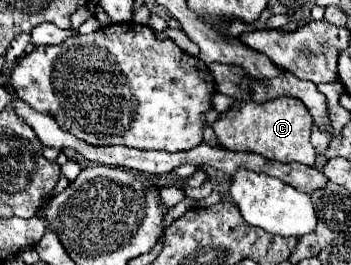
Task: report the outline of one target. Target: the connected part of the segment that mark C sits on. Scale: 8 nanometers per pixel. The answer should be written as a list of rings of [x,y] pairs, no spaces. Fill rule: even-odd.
[[[279,97],[271,99],[263,105],[259,103],[241,103],[237,101],[231,111],[227,111],[215,125],[213,131],[219,139],[219,145],[229,151],[247,151],[263,155],[269,161],[279,163],[305,163],[315,165],[315,149],[309,143],[313,127],[313,117],[309,115],[307,107],[299,103],[299,99],[293,97]]]

